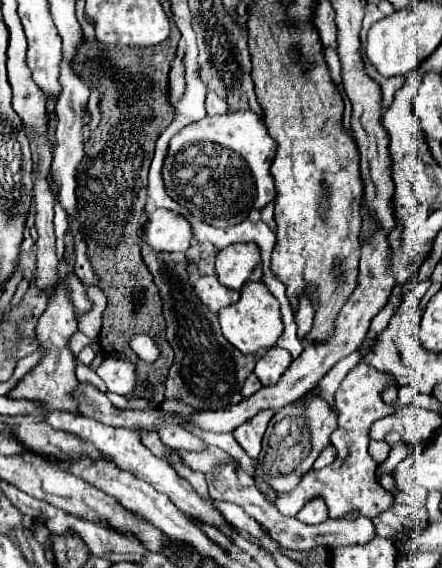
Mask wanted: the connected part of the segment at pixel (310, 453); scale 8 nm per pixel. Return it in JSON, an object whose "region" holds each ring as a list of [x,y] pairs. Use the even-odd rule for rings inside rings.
{"region":[[[316,388],[306,394],[306,402],[296,400],[284,406],[282,410],[276,410],[264,434],[262,452],[258,456],[258,466],[256,466],[256,476],[260,476],[270,486],[274,486],[278,492],[290,492],[300,482],[300,478],[312,468],[318,454],[330,444],[330,434],[334,432],[334,428],[336,428],[336,414],[334,410],[330,410],[330,404],[316,394]],[[312,426],[314,426],[316,442],[312,440],[314,438]]]}

